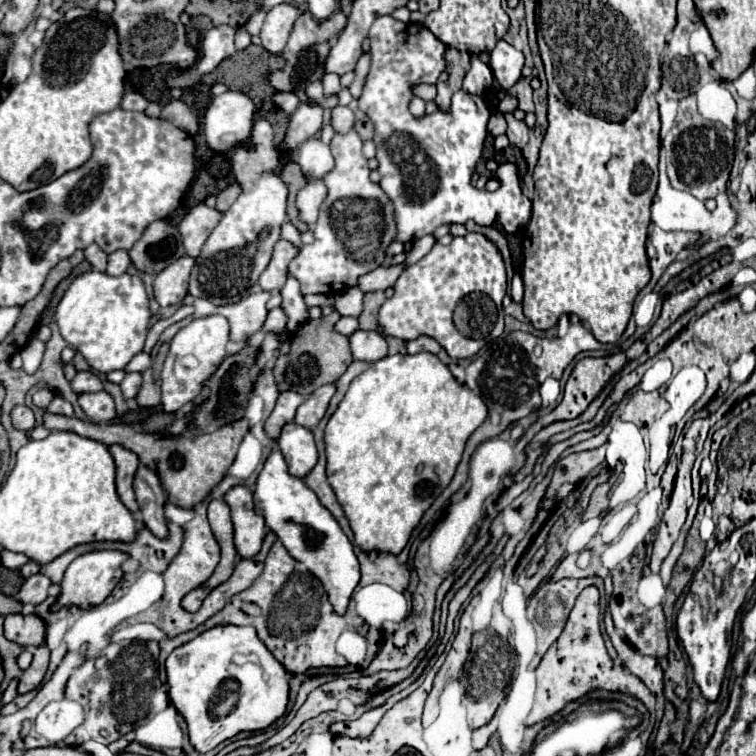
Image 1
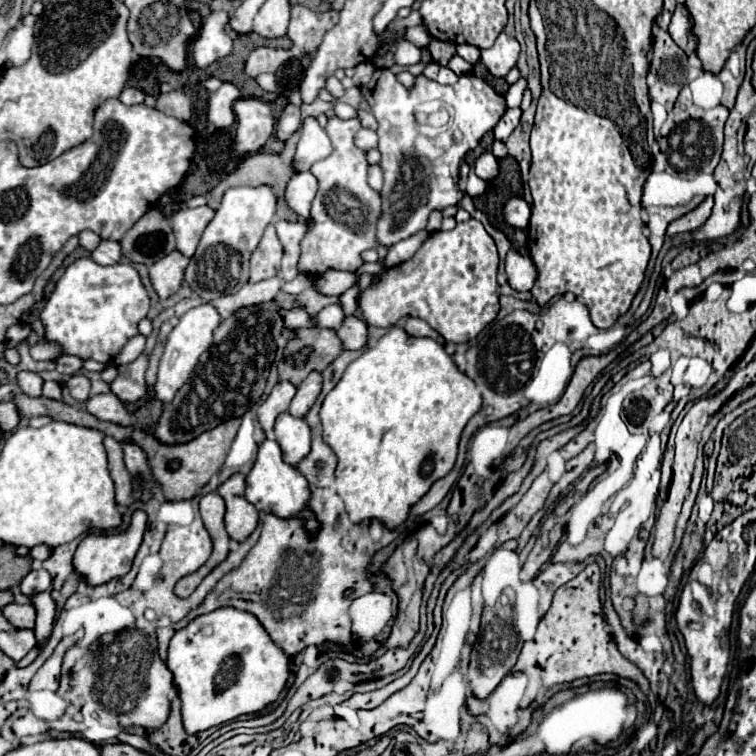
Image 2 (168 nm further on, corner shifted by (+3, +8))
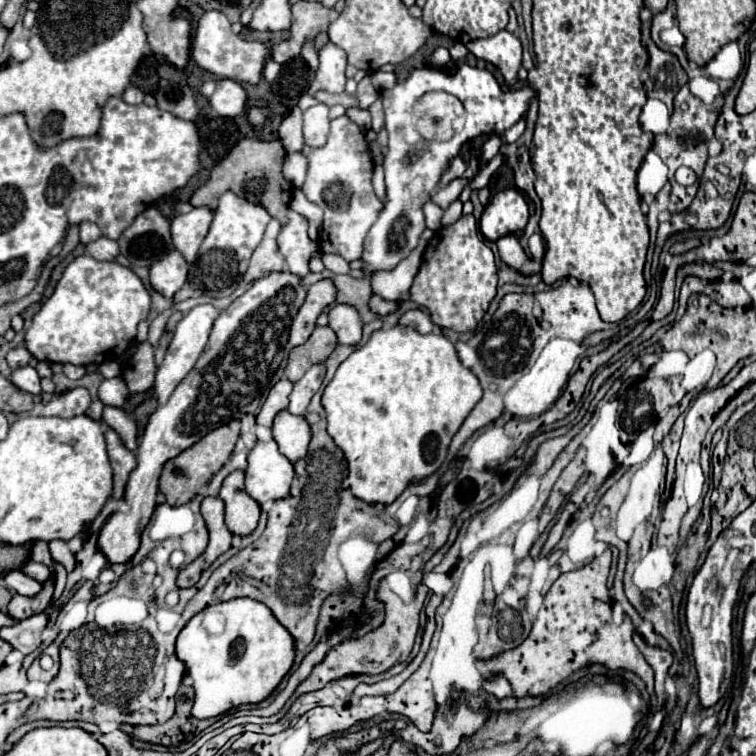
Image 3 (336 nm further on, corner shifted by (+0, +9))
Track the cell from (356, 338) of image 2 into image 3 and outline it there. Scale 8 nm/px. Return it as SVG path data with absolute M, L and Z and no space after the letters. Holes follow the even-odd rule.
M336 304L328 312L328 316L330 316L330 328L336 332L340 344L346 344L346 346L360 344L364 322L360 320L360 314L356 312L356 308L346 304Z

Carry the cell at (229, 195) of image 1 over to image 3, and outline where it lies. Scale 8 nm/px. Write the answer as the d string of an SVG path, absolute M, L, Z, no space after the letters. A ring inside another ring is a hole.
M244 138L240 140L232 152L214 166L210 180L194 192L190 202L194 206L208 206L210 210L216 210L218 206L218 196L222 196L226 190L232 190L234 194L250 200L250 202L260 202L272 218L276 218L280 224L288 222L288 204L292 198L292 184L282 176L282 162L284 162L284 148L280 140L254 140L254 138Z

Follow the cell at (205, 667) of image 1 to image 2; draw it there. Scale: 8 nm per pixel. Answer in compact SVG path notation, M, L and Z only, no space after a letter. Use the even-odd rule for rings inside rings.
M221 607L199 615L179 629L169 643L167 667L175 675L183 703L183 725L191 735L219 727L239 715L263 711L279 697L289 677L289 657L285 651L271 641L255 615L235 607Z

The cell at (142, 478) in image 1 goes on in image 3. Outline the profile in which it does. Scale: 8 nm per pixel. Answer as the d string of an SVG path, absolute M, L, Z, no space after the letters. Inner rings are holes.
M104 406L102 420L114 432L118 432L118 436L122 438L126 448L130 448L132 452L138 448L138 428L136 428L136 422L122 408L118 408L118 406Z

